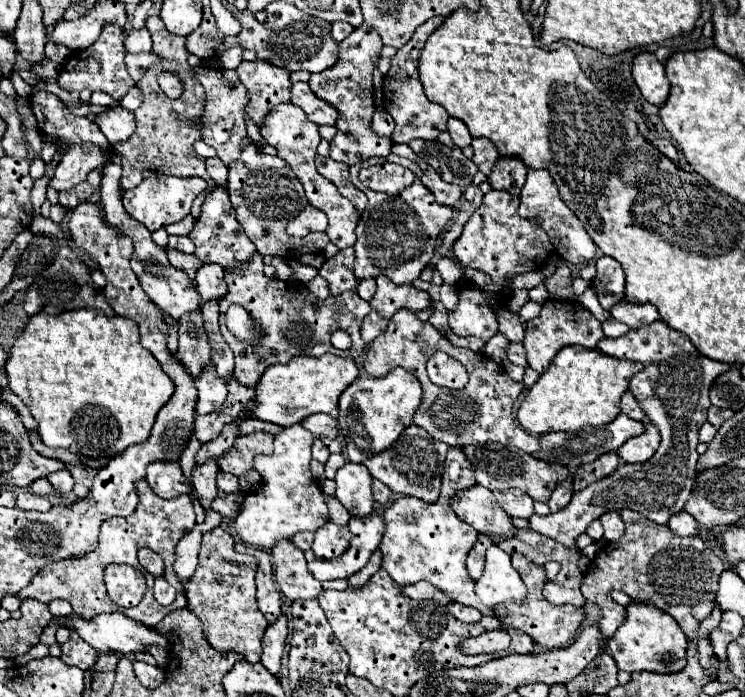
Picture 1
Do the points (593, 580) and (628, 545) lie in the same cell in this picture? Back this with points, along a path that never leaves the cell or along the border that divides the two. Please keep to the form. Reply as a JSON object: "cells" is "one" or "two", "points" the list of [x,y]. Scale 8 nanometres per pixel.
{"cells":"one","points":[[624,572]]}

